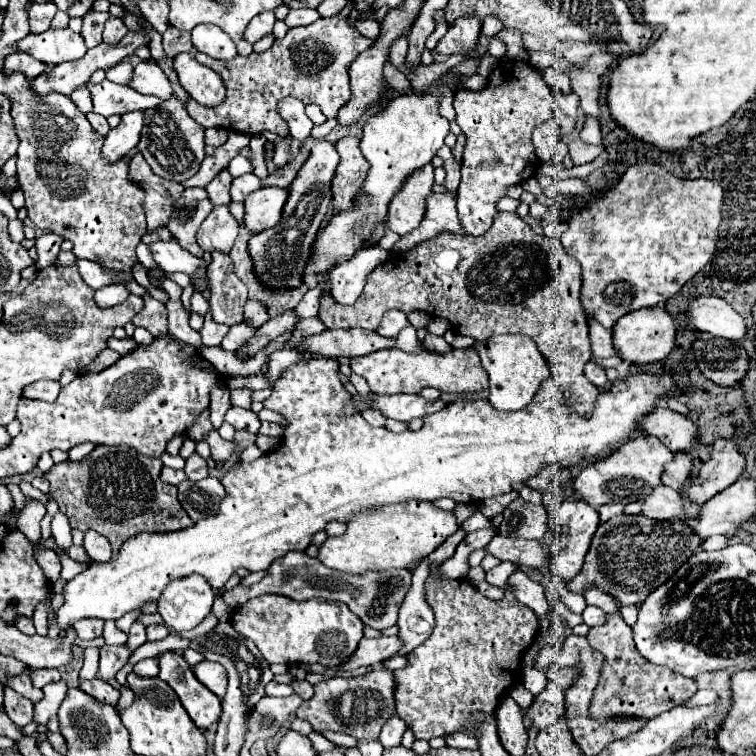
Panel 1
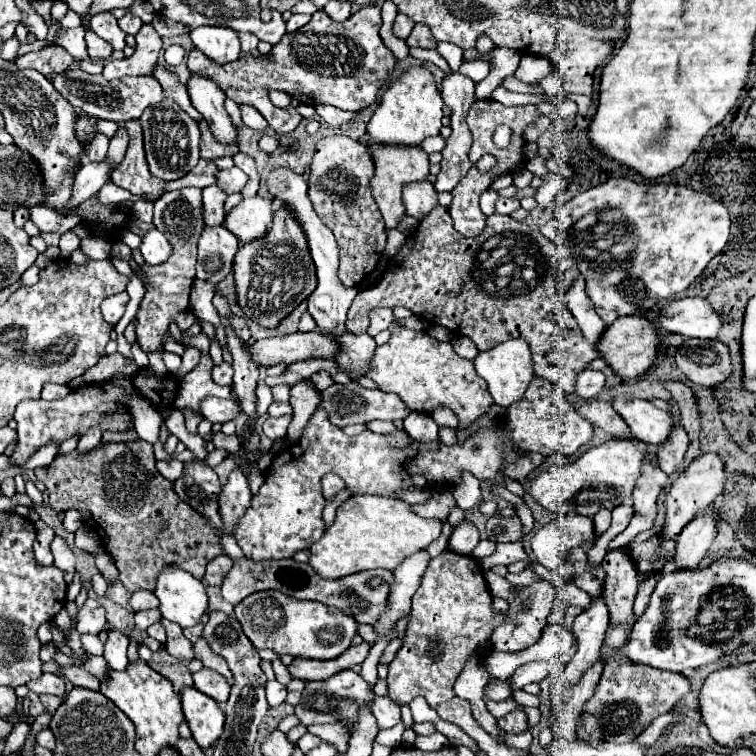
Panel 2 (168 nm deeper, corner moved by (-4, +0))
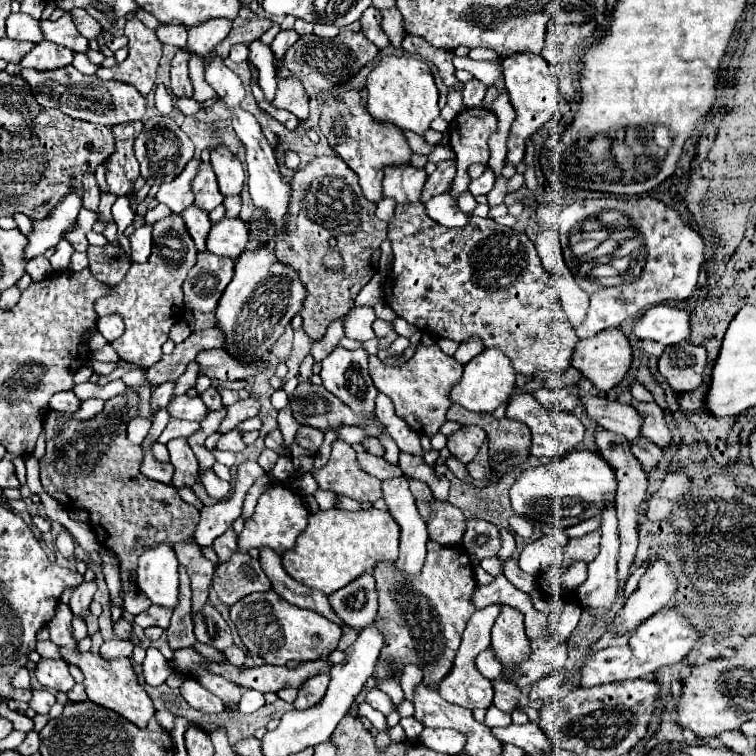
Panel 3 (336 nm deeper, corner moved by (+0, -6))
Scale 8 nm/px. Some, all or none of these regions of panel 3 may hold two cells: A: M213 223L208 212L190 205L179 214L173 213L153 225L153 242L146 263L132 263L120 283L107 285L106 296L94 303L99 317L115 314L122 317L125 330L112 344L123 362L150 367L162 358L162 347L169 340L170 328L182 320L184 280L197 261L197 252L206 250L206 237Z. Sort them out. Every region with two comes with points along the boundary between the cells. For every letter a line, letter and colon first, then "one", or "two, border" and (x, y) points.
A: two, border (179, 213), (187, 232), (197, 251)

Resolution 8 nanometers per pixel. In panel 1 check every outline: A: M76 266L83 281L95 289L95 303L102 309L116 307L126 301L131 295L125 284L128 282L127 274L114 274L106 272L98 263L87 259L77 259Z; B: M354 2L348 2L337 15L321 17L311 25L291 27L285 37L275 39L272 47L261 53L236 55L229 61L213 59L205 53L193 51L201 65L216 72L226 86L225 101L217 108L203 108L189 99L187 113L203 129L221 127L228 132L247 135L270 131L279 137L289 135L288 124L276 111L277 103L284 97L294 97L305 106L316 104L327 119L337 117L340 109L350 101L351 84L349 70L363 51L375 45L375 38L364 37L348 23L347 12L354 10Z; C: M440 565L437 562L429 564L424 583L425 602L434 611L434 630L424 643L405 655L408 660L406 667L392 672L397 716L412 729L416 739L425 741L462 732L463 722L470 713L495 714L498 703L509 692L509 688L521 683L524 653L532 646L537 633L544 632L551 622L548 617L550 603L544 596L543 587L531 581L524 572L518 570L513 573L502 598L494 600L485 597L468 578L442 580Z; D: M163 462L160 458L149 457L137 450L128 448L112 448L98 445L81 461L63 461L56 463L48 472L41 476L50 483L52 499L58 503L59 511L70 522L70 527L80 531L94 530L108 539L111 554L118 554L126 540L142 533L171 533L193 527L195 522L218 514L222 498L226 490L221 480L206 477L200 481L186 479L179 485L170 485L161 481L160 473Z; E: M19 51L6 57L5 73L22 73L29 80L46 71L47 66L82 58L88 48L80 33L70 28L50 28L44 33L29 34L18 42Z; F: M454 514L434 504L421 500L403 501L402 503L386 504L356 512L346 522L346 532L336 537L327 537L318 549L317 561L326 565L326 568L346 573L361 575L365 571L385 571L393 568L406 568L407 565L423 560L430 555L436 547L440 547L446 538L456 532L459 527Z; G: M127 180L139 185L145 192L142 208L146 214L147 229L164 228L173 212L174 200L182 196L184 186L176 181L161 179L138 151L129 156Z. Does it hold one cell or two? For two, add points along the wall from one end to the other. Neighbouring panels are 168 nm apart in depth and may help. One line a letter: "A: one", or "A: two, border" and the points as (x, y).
A: two, border (124, 286), (121, 284), (110, 284), (96, 290)
B: one
C: two, border (508, 584), (512, 587), (514, 594), (536, 615), (539, 630)
D: two, border (177, 486), (176, 498), (183, 510), (194, 522)
E: two, border (19, 50), (21, 49), (40, 59), (46, 66)
F: one
G: one

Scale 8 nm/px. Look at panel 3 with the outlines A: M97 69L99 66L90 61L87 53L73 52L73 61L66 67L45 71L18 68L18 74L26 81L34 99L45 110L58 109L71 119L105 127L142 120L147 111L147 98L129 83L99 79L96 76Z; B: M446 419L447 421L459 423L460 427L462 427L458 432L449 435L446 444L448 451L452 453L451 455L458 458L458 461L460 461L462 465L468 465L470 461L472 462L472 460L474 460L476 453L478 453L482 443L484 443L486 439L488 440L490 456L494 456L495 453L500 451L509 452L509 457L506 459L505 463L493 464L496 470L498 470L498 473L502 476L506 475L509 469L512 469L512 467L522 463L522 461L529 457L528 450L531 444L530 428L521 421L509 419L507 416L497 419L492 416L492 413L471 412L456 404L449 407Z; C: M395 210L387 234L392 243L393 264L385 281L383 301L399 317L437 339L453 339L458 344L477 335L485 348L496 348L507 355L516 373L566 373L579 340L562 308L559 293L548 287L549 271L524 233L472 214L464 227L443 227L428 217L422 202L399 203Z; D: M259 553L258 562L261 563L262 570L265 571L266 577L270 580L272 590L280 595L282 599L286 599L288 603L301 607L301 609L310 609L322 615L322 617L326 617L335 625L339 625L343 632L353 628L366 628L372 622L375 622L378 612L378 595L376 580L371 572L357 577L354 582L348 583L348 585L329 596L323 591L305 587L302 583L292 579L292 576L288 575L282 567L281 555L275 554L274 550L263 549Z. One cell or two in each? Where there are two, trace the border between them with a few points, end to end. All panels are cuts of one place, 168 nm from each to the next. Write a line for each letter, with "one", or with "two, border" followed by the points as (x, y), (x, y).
A: two, border (71, 63), (75, 68), (84, 73), (95, 74)
B: two, border (462, 429), (469, 425), (479, 426), (487, 438)
C: one
D: two, border (329, 596), (331, 608), (350, 628)

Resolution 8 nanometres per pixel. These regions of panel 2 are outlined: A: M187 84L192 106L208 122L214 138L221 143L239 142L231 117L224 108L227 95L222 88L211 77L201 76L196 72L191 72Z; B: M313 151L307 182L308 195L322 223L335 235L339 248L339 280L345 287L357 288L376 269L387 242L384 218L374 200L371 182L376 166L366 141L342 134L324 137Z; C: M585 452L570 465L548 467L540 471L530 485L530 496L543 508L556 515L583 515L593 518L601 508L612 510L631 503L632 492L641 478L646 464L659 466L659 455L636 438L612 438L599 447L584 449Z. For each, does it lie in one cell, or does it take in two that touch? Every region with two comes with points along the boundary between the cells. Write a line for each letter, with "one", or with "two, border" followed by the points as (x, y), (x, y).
A: one
B: one
C: one

